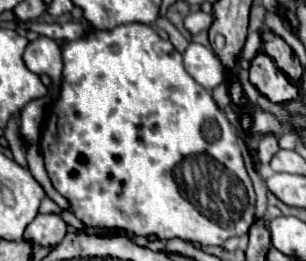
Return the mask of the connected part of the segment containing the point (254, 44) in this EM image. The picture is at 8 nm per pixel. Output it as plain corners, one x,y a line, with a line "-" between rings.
248,32
247,40
243,47
242,57
248,61
261,49
262,39
259,32

